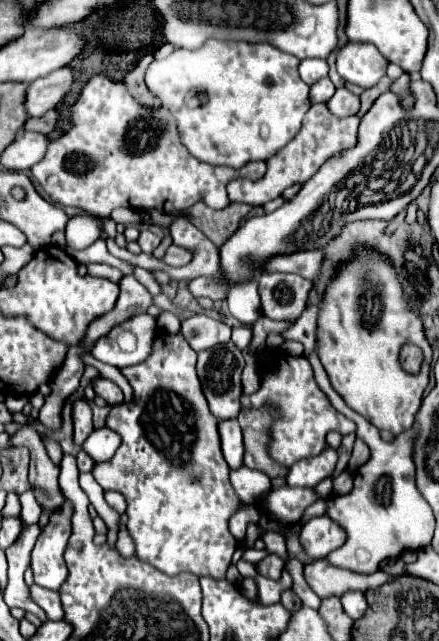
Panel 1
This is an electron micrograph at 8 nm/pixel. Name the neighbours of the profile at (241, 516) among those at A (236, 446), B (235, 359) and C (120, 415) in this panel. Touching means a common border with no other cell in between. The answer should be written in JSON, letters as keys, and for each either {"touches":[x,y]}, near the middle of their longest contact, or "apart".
{"A":"apart","B":"apart","C":{"touches":[228,524]}}

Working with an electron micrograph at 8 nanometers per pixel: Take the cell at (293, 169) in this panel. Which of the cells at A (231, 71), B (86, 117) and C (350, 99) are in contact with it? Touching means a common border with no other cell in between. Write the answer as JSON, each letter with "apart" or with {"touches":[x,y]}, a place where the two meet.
{"A":{"touches":[293,136]},"B":{"touches":[244,177]},"C":{"touches":[338,115]}}

